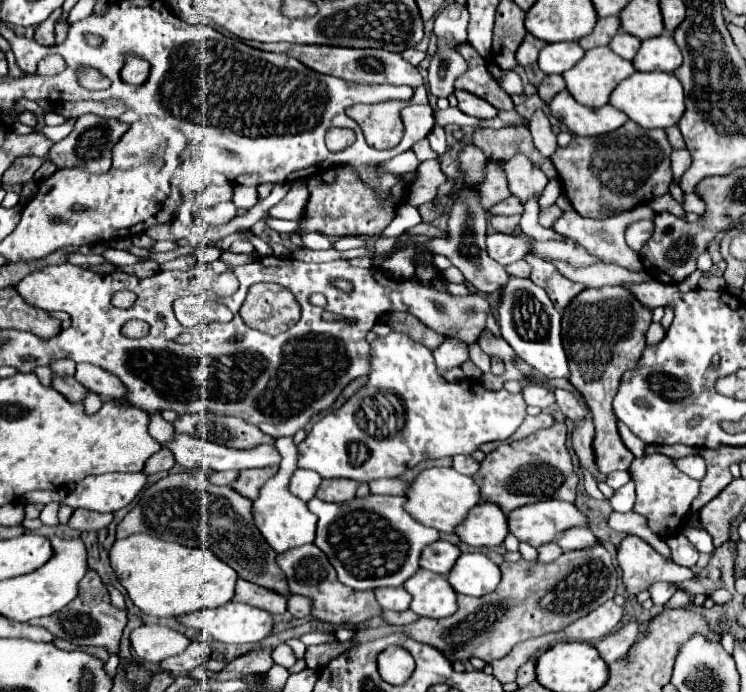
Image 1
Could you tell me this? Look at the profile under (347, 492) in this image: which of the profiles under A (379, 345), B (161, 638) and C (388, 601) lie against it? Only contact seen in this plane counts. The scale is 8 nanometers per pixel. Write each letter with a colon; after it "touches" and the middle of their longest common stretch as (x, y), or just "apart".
A: touches (344, 478)
B: apart
C: apart

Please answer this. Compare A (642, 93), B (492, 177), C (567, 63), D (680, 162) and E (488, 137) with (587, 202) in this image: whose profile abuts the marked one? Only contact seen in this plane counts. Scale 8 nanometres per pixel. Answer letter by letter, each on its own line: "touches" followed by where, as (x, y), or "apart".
A: touches (647, 127)
B: apart
C: apart
D: touches (670, 165)
E: touches (554, 167)

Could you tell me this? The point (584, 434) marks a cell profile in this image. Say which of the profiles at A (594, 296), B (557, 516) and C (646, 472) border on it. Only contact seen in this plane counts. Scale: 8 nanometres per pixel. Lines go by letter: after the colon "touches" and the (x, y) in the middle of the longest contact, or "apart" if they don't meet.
A: touches (593, 448)
B: apart
C: apart

